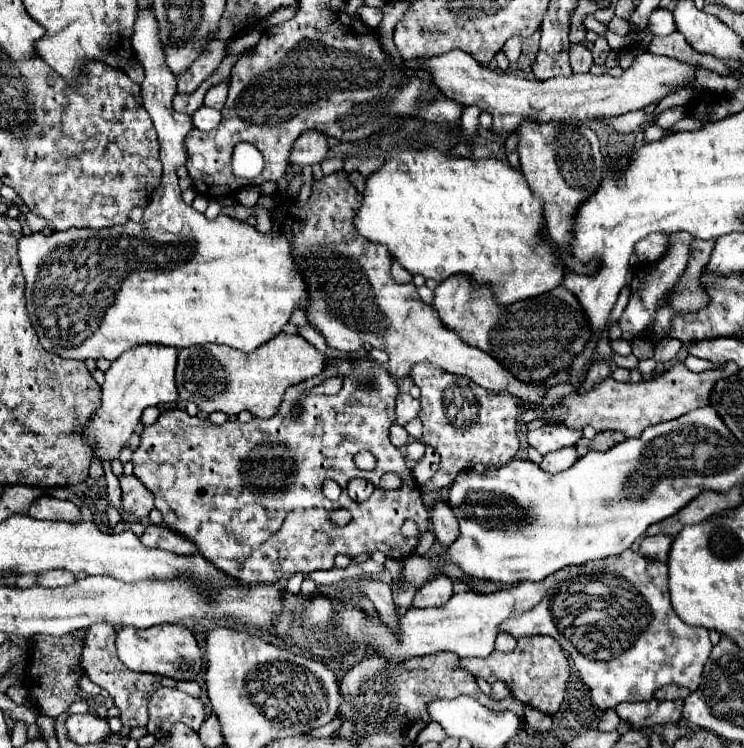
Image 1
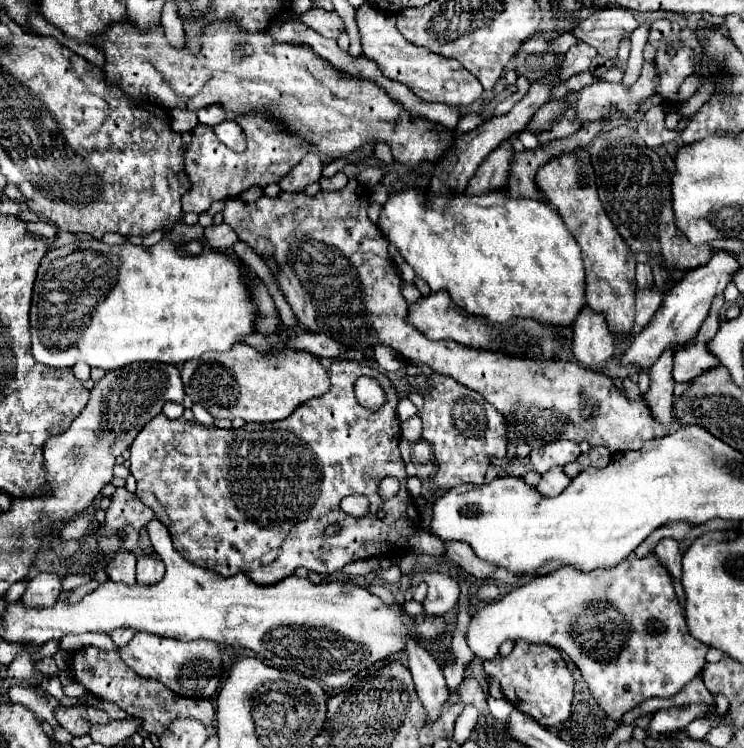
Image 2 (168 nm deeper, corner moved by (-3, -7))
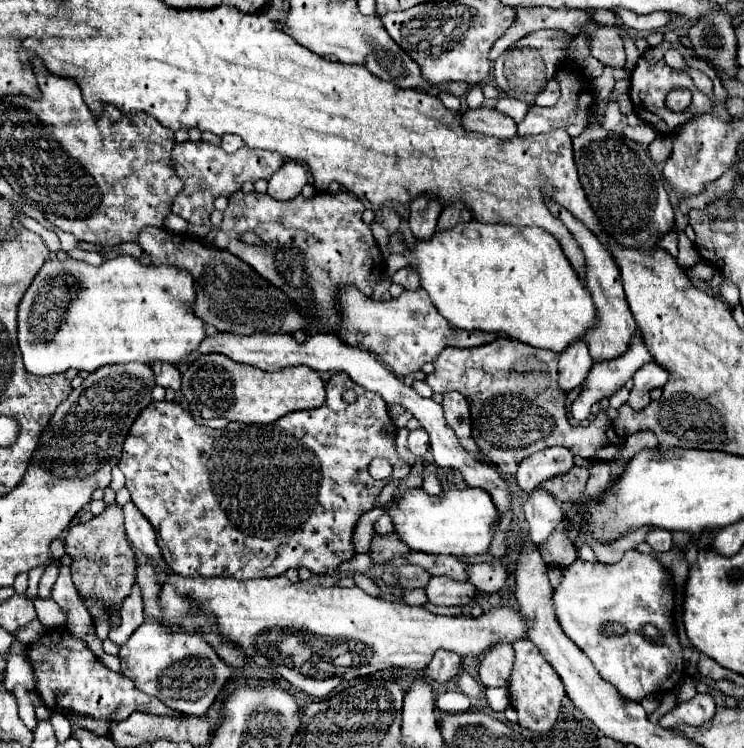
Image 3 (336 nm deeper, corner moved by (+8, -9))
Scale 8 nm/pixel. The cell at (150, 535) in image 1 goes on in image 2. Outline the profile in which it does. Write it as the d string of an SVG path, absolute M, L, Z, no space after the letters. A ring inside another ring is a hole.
M139 555L137 557L137 583L139 585L155 585L163 579L165 565L159 557Z

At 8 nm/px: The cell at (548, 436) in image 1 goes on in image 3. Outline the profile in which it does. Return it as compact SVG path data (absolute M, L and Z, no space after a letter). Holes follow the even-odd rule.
M548 447L526 457L516 473L516 481L524 491L532 491L536 485L546 481L552 475L566 473L574 465L570 449L564 447Z

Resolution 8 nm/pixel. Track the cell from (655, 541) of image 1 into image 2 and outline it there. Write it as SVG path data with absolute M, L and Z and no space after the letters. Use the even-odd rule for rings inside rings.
M675 539L659 541L655 547L655 555L667 567L667 571L679 581L681 579L681 557L683 557L679 541L675 541Z

